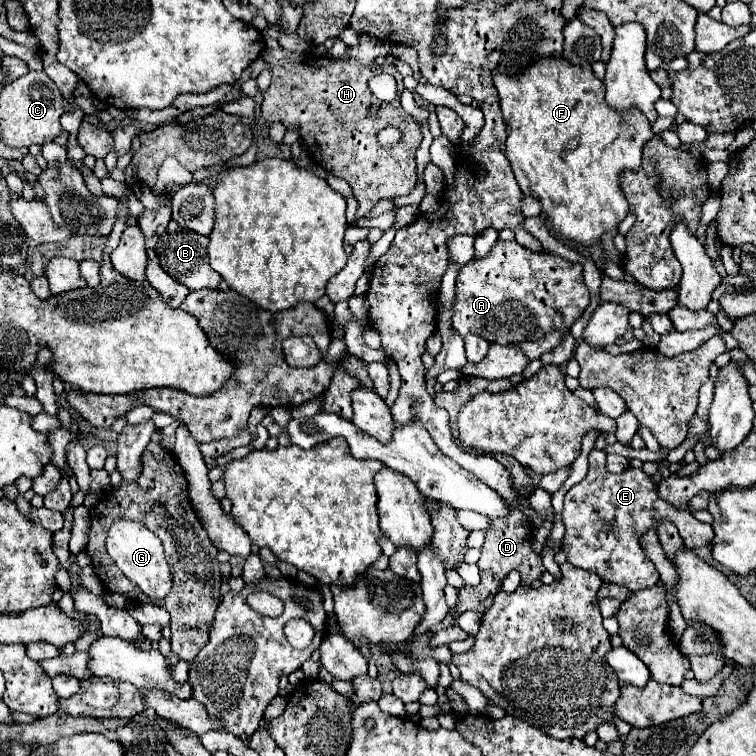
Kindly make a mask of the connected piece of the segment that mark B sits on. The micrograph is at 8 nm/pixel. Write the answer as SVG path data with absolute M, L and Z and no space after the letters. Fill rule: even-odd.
M170 220L166 232L156 242L156 254L160 258L160 266L180 284L184 284L188 290L200 290L200 288L218 288L222 282L222 276L214 272L208 264L208 238L200 236L192 230L180 228L174 220Z

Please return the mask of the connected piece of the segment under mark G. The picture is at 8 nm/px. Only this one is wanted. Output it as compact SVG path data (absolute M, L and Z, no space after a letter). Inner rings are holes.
M116 520L108 528L106 538L108 554L116 562L116 566L122 570L126 578L130 578L146 596L150 598L164 598L172 588L172 572L168 568L162 542L154 532L150 532L144 524L132 522L132 520Z

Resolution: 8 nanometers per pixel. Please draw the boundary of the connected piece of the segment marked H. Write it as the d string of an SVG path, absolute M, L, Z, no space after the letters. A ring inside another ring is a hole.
M361 34L359 44L348 48L348 56L346 58L328 58L328 56L312 56L312 54L296 54L296 52L288 52L284 48L276 48L272 50L264 62L268 64L268 70L272 72L272 84L268 88L268 92L264 94L264 102L260 108L260 114L266 122L282 122L284 126L298 130L298 136L302 140L302 144L306 146L306 152L310 154L310 158L322 166L326 172L344 178L352 190L354 190L354 198L358 200L358 210L356 210L356 218L364 218L366 214L374 208L374 204L380 198L396 198L396 196L404 196L410 194L412 188L416 186L416 162L414 162L414 152L422 142L422 132L418 122L400 106L400 95L404 88L403 77L396 70L394 65L382 65L382 69L388 69L397 81L397 96L392 102L380 102L370 90L368 90L368 80L374 76L374 72L370 70L370 64L374 58L378 56L386 56L390 54L390 46L384 44L378 38L372 38L368 34ZM372 106L380 106L380 112L376 116L372 116L370 108ZM384 126L394 126L400 130L400 140L390 148L384 148L378 144L376 136Z

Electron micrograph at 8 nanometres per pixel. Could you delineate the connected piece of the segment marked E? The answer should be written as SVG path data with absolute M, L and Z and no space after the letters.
M592 450L588 460L590 470L586 478L572 486L564 498L562 522L566 526L566 536L562 540L562 550L570 564L598 574L604 582L626 586L628 590L638 592L658 582L658 572L640 546L640 536L650 526L656 526L660 518L668 518L678 526L684 546L690 550L708 546L714 538L710 524L698 522L688 510L676 510L672 504L666 504L666 500L656 494L654 482L640 468L628 468L620 474L610 474L606 470L604 450Z

